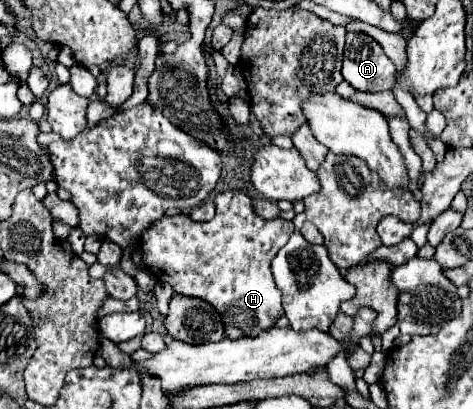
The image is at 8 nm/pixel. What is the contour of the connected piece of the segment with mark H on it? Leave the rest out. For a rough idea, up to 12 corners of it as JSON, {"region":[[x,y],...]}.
{"region":[[241,190],[209,222],[165,216],[143,264],[207,300],[227,338],[283,316],[271,260],[293,222]]}

